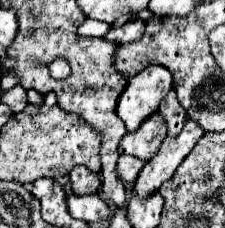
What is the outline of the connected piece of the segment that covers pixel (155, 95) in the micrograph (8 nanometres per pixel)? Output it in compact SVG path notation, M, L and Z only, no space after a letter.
M149 65L143 73L131 77L117 103L117 115L123 119L127 131L135 131L145 117L155 113L171 87L171 71L163 65Z

